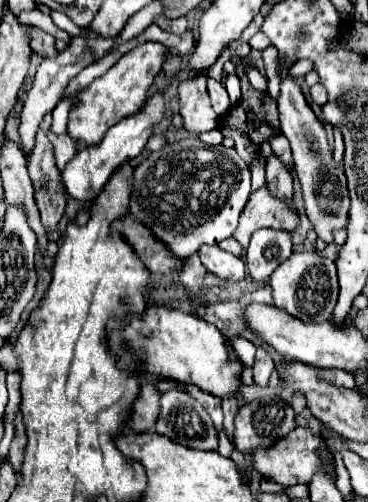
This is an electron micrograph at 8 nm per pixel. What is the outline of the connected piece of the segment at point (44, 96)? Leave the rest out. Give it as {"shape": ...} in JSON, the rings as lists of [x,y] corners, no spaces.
{"shape":[[[72,38],[72,46],[58,52],[54,58],[42,58],[40,66],[38,66],[38,72],[34,76],[34,84],[28,92],[28,98],[24,102],[24,108],[22,108],[22,122],[20,122],[20,138],[22,138],[22,144],[24,144],[24,152],[30,154],[32,148],[34,148],[34,136],[36,136],[36,130],[38,130],[38,124],[42,122],[44,114],[52,112],[52,108],[58,104],[58,100],[62,98],[62,92],[66,88],[66,84],[82,70],[86,68],[88,64],[92,64],[94,58],[90,54],[90,50],[86,48],[86,42],[84,38]]]}

